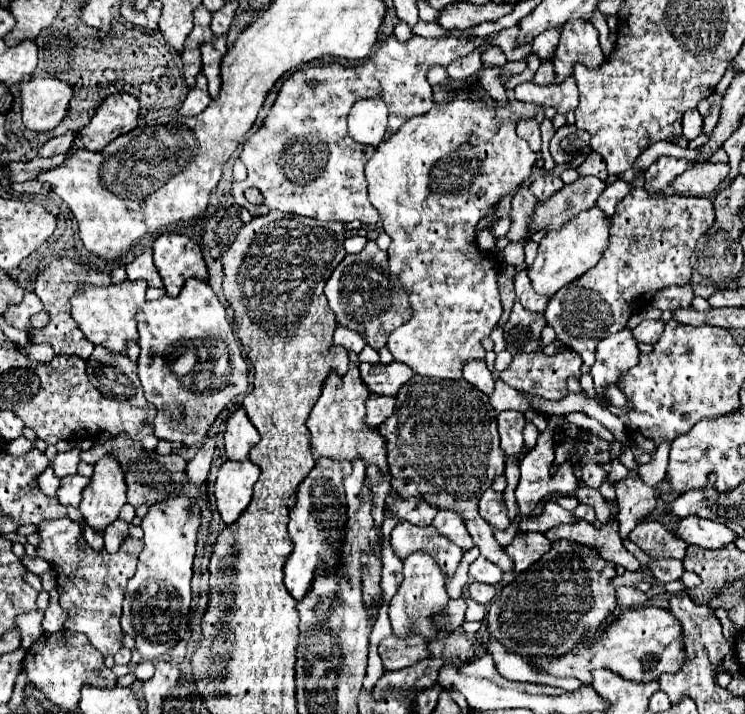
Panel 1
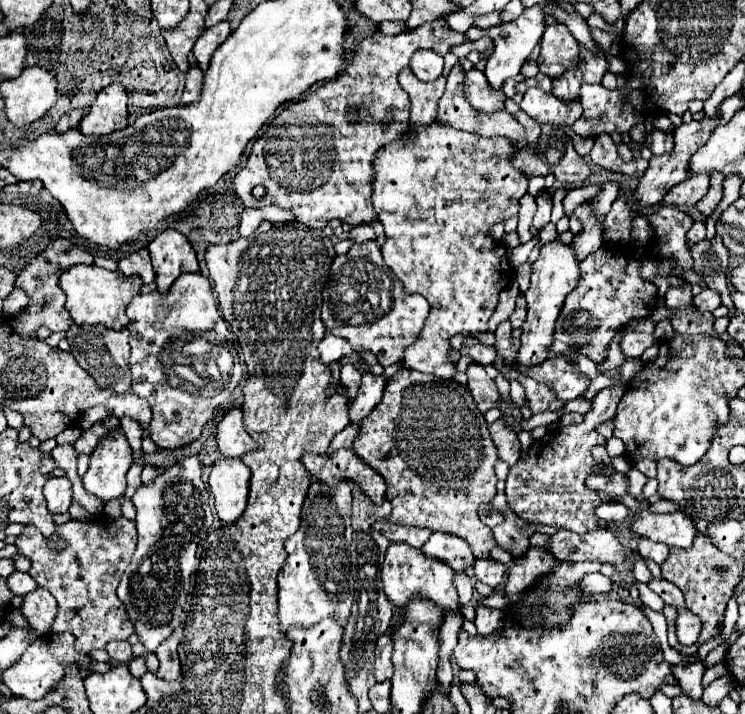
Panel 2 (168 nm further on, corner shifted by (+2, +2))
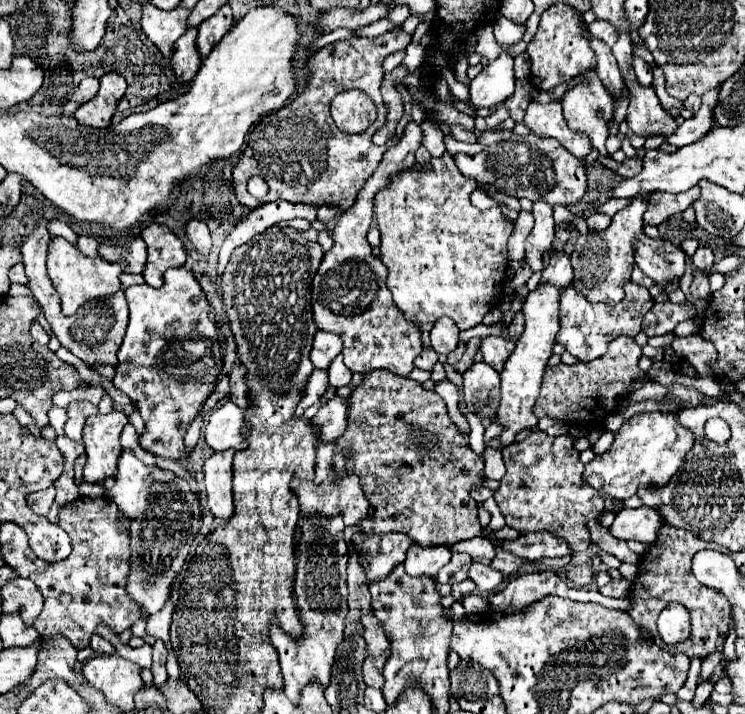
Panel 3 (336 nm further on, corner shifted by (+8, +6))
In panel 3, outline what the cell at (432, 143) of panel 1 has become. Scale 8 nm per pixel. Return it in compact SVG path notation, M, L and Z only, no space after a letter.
M444 151L442 157L432 157L426 165L418 165L418 167L410 167L410 169L406 169L406 171L394 173L394 175L390 177L390 183L388 183L386 187L382 187L382 189L376 193L376 197L374 197L376 223L378 223L378 229L380 229L380 233L382 233L382 237L380 237L380 239L382 239L382 241L380 241L380 261L388 267L388 289L390 289L392 295L394 295L396 307L400 307L400 309L406 313L406 317L408 317L410 321L416 321L418 327L420 327L420 331L422 331L424 349L422 349L422 353L418 355L418 359L414 361L414 365L416 365L418 369L432 371L432 365L438 361L438 353L430 349L428 333L430 333L432 325L434 325L440 317L448 315L450 319L454 319L454 323L458 325L458 329L474 327L474 325L482 323L484 315L500 301L500 295L502 295L502 285L504 285L502 281L504 281L506 271L508 271L508 249L506 249L506 241L508 241L510 231L512 231L514 225L506 223L506 219L504 219L504 215L502 215L502 211L500 211L498 207L492 207L492 209L486 209L486 211L478 211L478 209L470 203L470 193L472 193L476 187L478 187L478 183L476 183L474 179L466 179L466 177L460 173L460 169L458 169L456 163L454 163L454 155L450 155L448 151Z

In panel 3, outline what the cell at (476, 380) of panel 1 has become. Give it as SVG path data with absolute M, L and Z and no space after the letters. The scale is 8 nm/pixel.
M474 363L464 371L464 401L468 411L494 417L500 403L500 375L486 363Z

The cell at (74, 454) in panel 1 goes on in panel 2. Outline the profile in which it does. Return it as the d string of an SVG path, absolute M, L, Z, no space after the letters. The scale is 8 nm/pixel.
M58 445L50 455L56 461L56 465L68 473L68 479L70 479L76 495L84 495L86 491L82 487L82 479L78 477L78 471L76 471L76 459L78 459L76 449L72 445Z

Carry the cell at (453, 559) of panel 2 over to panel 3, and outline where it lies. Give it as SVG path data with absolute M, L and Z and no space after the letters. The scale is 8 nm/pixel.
M414 543L406 553L404 567L406 573L412 577L420 577L420 575L436 577L436 573L450 561L450 557L452 557L452 549L446 545L422 547Z

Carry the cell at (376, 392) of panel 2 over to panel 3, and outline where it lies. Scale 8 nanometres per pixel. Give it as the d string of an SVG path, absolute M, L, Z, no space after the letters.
M336 395L326 405L320 407L316 417L312 419L320 427L320 441L338 439L346 431L348 407L350 407L350 395L346 397Z

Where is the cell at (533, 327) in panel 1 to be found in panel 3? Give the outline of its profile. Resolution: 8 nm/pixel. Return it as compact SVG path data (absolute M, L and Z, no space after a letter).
M484 337L480 349L482 349L484 361L492 369L500 371L504 367L506 359L510 357L510 351L514 349L514 343L510 339L504 339L504 337Z

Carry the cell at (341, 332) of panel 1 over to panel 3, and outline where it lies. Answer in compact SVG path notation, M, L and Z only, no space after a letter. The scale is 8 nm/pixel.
M318 331L314 335L314 345L310 351L310 361L316 369L328 369L332 359L342 351L342 339L328 331Z

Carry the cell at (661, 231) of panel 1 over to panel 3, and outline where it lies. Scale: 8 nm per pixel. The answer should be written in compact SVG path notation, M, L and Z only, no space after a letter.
M626 281L624 285L624 299L616 305L608 303L592 303L582 295L572 283L562 289L560 295L560 331L556 335L556 343L564 345L566 351L570 351L580 361L592 361L606 353L608 343L618 335L630 335L636 337L642 325L642 317L650 307L654 305L650 293L646 287L640 287L632 281Z

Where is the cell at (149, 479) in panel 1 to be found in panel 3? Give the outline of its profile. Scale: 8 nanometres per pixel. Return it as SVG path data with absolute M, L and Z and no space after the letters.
M80 401L80 403L70 403L68 407L68 421L64 425L64 433L66 437L70 437L72 441L80 441L82 439L82 429L86 425L86 419L94 413L94 407L90 401Z

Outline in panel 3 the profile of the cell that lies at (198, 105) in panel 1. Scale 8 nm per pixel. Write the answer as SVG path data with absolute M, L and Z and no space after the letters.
M188 29L174 45L174 57L172 57L172 69L178 77L180 83L190 83L192 77L198 73L200 69L200 55L194 47L194 39L196 39L196 29Z

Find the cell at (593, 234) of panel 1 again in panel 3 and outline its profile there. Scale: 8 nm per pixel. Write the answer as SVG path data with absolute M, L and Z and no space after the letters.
M538 283L538 287L534 291L530 291L530 295L524 301L524 307L522 307L522 313L526 317L524 331L516 339L516 349L512 351L512 355L508 357L508 361L504 363L504 369L500 373L500 377L502 377L502 383L500 383L502 401L500 401L500 407L498 407L496 415L498 415L498 421L506 427L504 433L500 435L504 447L514 441L518 431L522 431L526 427L534 427L538 423L538 419L532 413L532 407L538 399L540 381L542 381L546 363L552 355L554 337L560 329L560 325L558 325L558 305L560 305L560 291L552 283Z

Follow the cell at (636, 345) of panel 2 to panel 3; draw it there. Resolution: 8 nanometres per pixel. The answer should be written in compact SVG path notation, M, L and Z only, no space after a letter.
M620 335L608 345L608 353L588 361L588 363L576 363L576 365L564 365L558 363L556 367L546 367L542 385L540 385L540 397L534 405L534 415L538 419L542 417L554 417L572 421L574 425L582 425L586 429L602 429L604 417L614 411L614 407L624 399L626 385L634 377L644 375L638 369L638 359L642 357L642 351L634 337Z

